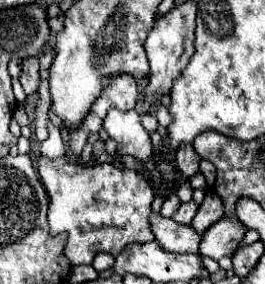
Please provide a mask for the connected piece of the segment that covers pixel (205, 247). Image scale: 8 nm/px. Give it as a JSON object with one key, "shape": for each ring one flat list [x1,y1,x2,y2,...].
{"shape":[[223,217,219,219,215,225,211,225,201,239,199,245,199,255,203,257,211,257,215,261,219,261,221,257,231,257,237,243,243,239,245,235,245,225,241,225,241,221,237,217]]}

